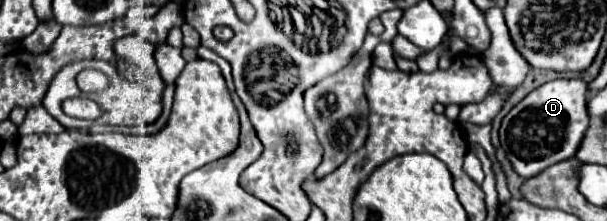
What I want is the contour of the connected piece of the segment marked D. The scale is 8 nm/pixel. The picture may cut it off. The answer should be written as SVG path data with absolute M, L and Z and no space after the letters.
M580 79L550 81L534 89L502 119L500 145L522 179L534 177L546 167L574 157L588 129L586 91L586 83Z

